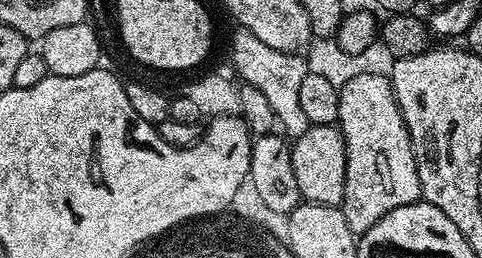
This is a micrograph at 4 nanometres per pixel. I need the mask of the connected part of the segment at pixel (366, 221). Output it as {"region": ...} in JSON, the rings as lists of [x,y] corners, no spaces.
{"region":[[[381,74],[357,75],[345,83],[339,91],[339,119],[338,127],[345,139],[345,195],[341,206],[345,215],[345,223],[355,234],[361,235],[377,223],[389,211],[397,207],[405,207],[409,203],[420,200],[421,183],[417,175],[417,163],[411,146],[411,136],[407,124],[399,110],[395,92],[391,86],[390,76]]]}

